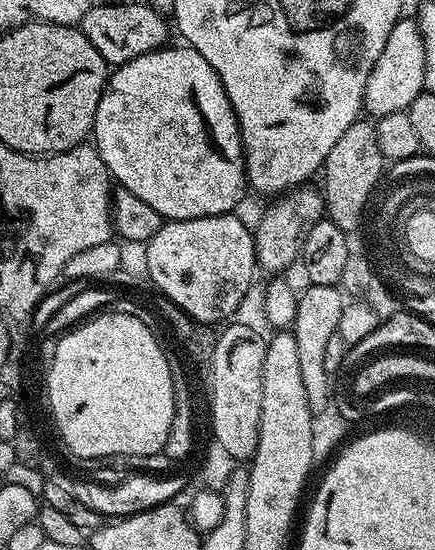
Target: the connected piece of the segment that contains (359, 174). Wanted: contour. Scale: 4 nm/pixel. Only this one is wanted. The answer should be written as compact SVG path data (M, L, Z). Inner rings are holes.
M358 118L335 142L331 154L327 154L323 177L324 211L327 218L339 230L353 234L361 228L366 219L365 207L369 204L369 195L377 188L377 179L382 179L387 162L379 150L379 138L375 138L376 123L369 118Z

